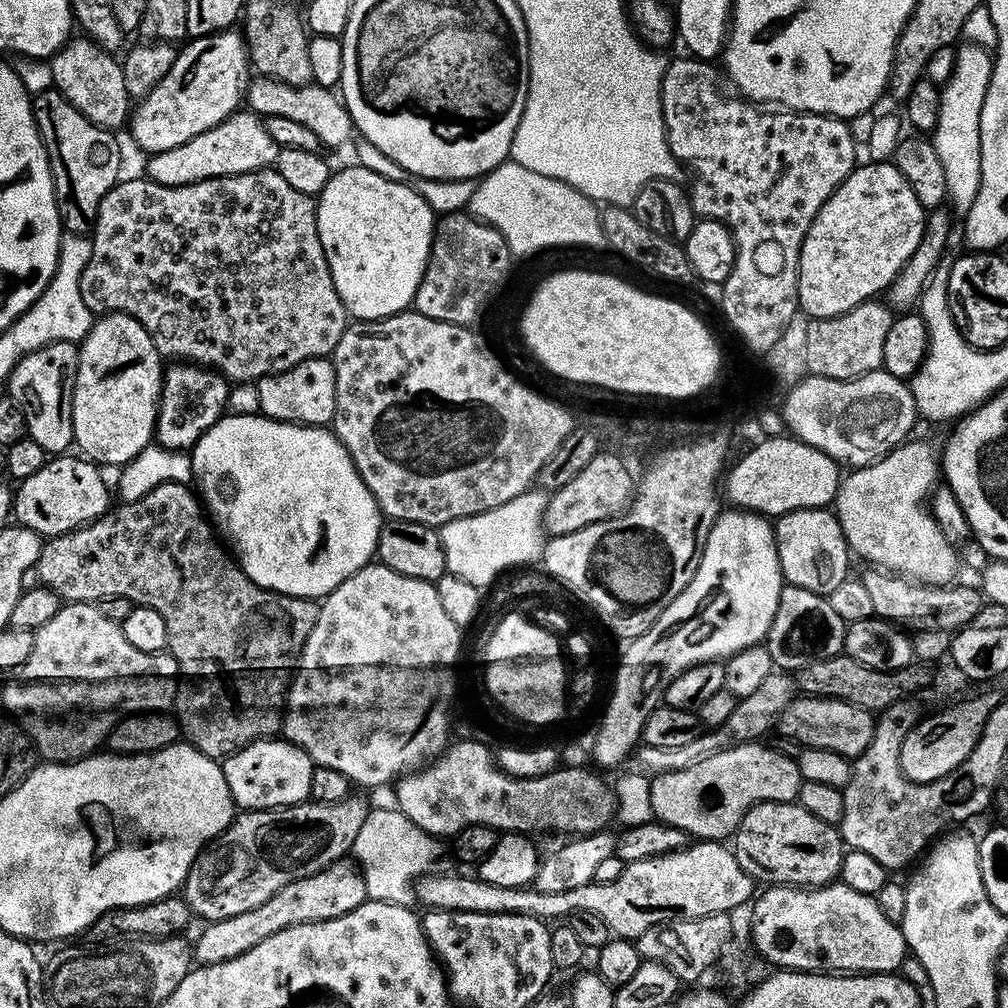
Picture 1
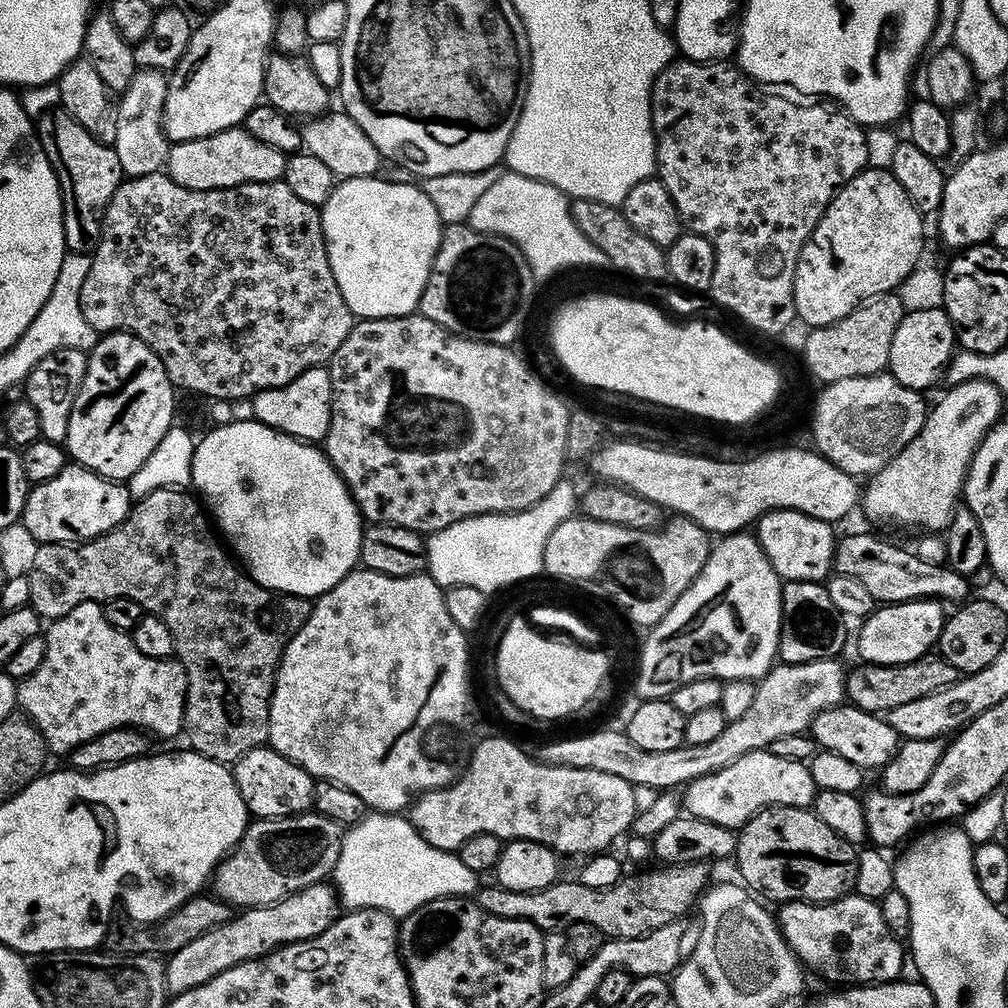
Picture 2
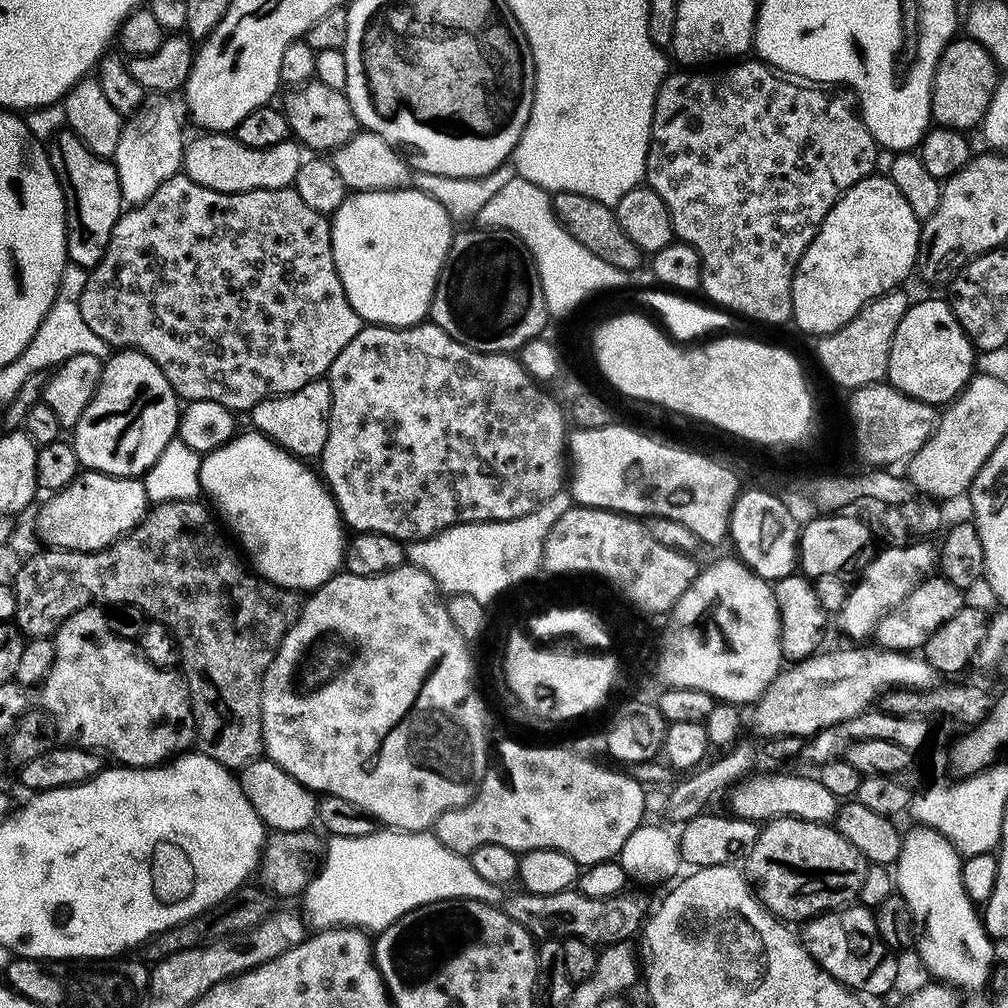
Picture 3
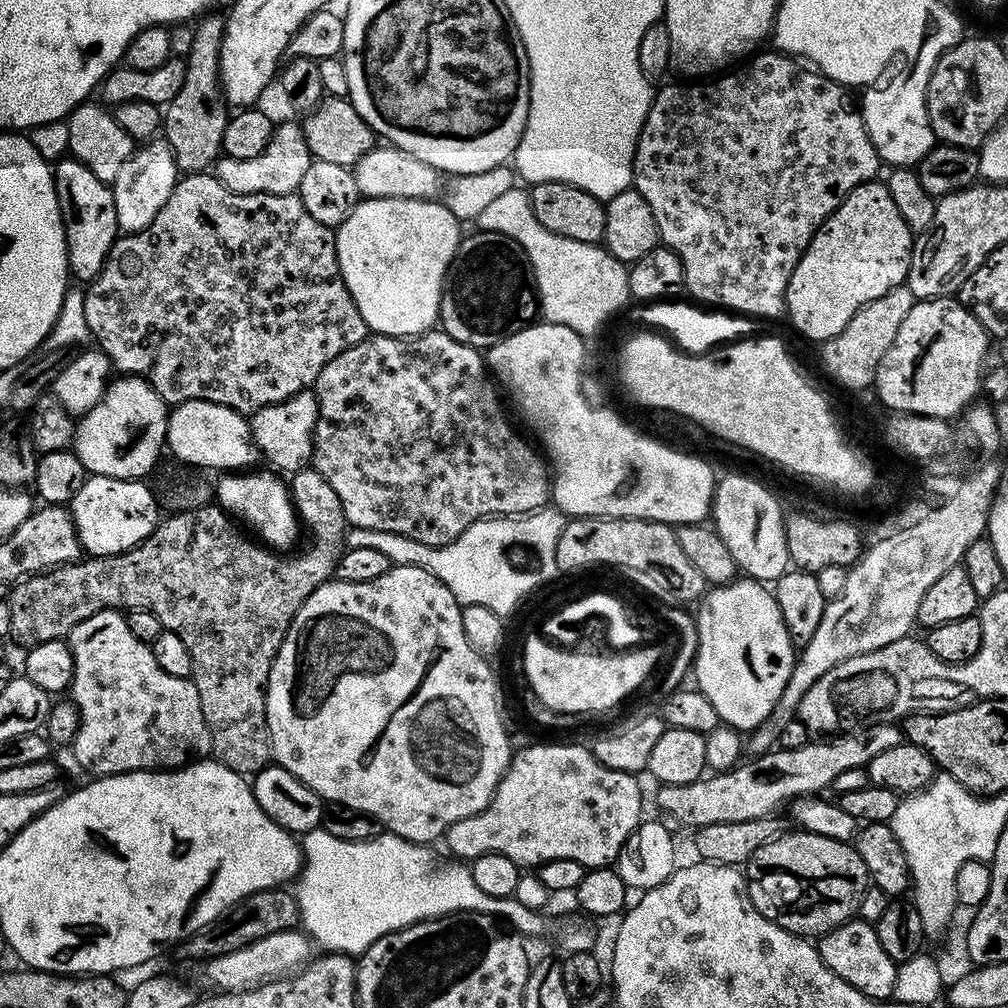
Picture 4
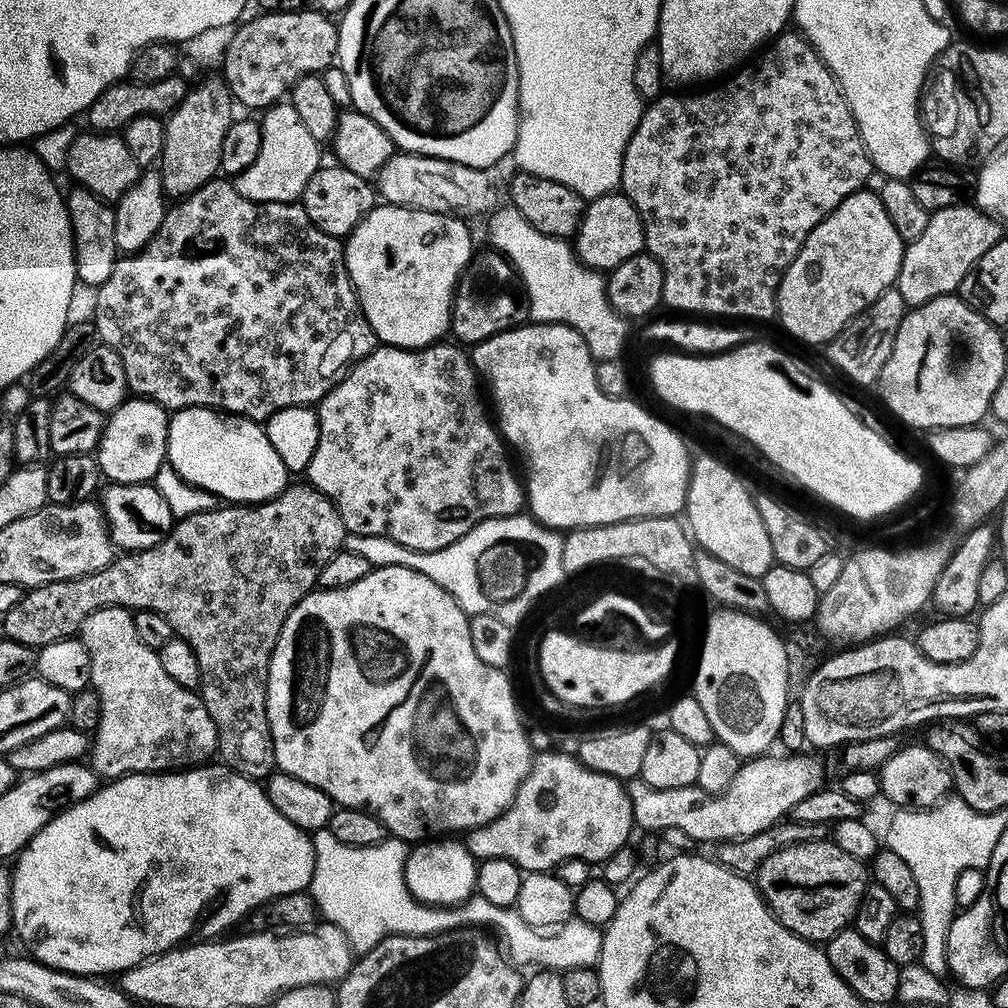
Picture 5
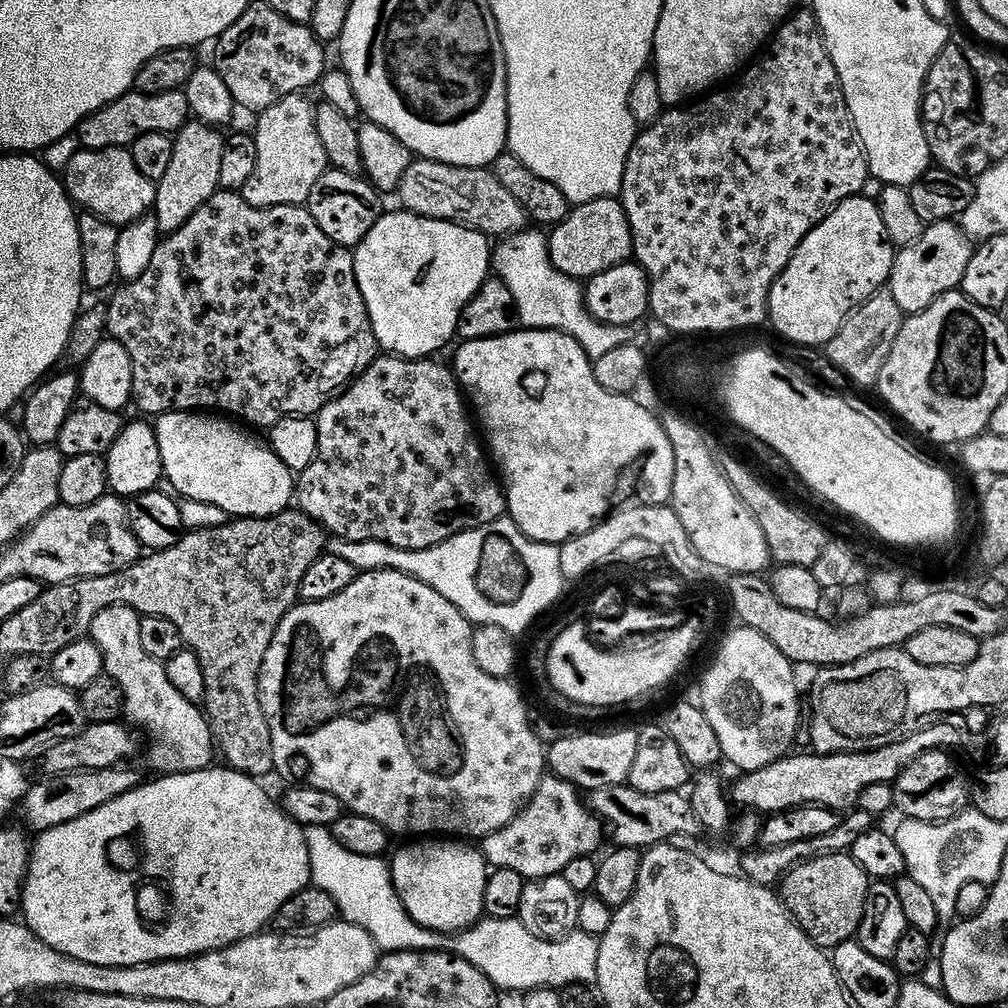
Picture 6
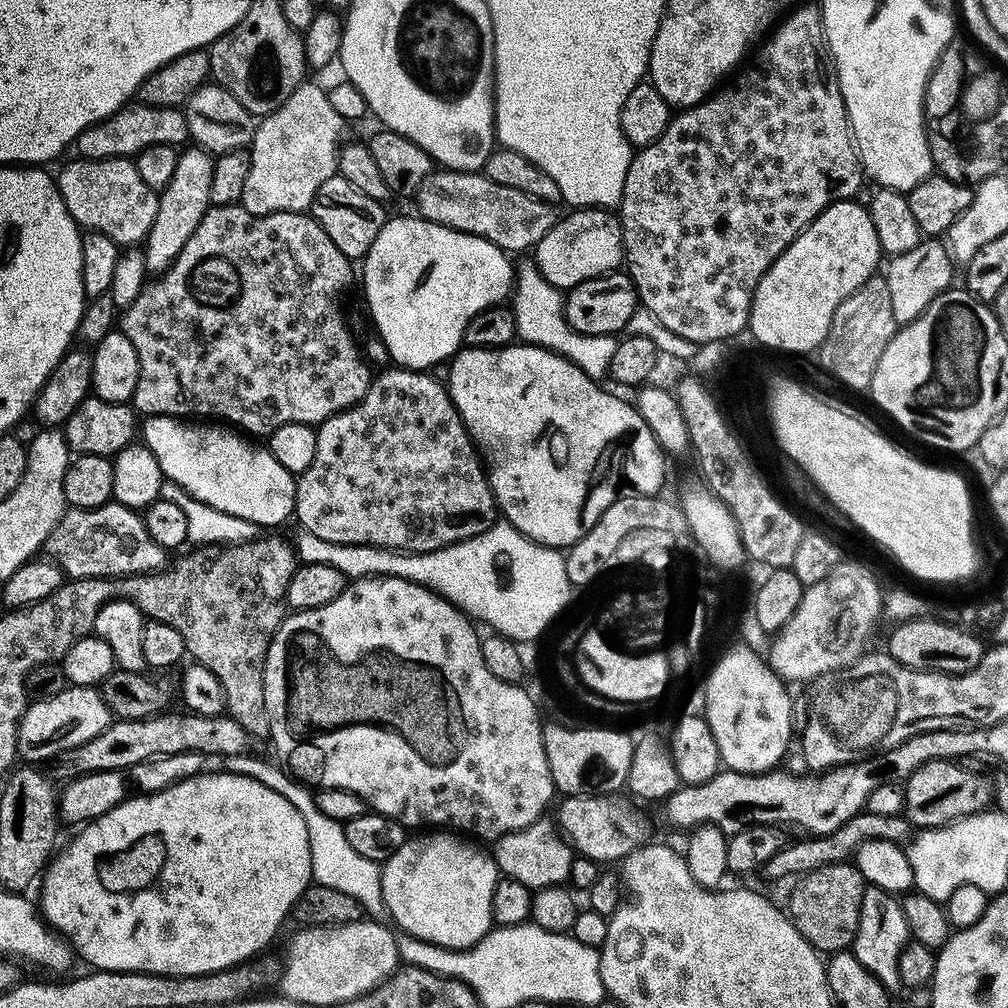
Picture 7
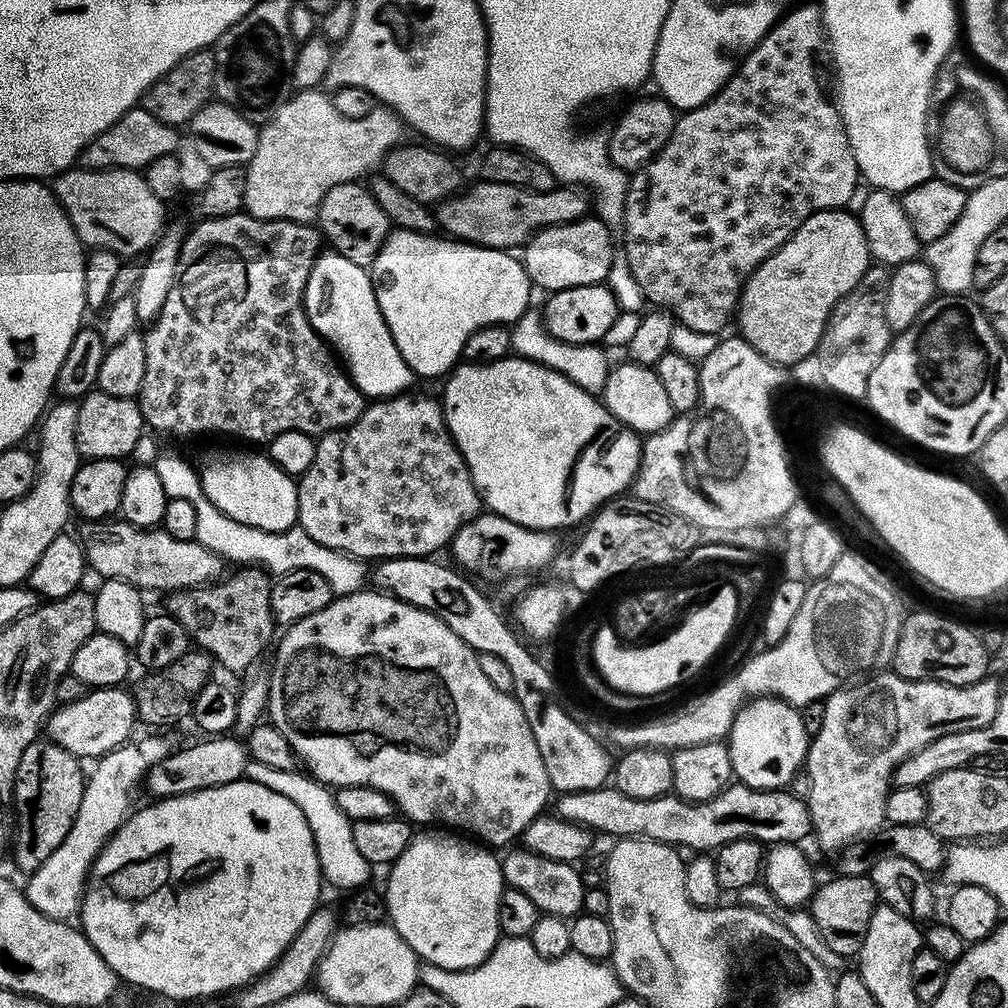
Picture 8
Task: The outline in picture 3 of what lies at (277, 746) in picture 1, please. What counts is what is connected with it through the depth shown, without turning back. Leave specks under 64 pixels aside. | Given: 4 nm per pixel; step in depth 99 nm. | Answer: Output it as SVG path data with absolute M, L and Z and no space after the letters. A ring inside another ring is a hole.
M261 758L245 764L238 776L240 789L246 794L254 814L272 832L307 832L317 823L317 797L311 788L307 788L298 778L286 774L282 766L273 760ZM313 824L313 825L312 825Z

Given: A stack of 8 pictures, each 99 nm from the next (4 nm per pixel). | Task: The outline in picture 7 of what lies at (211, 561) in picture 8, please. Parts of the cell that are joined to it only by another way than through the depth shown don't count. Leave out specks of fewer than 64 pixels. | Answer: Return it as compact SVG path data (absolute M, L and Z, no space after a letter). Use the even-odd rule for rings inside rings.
M109 502L97 508L68 508L54 526L46 545L47 555L64 571L65 577L106 578L137 576L165 567L166 550L146 530L144 517L135 508Z

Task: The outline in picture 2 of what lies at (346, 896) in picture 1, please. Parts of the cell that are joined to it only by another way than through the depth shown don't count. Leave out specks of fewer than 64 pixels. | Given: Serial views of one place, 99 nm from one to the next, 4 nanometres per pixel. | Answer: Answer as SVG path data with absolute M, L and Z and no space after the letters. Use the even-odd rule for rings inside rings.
M321 882L306 886L270 906L237 911L229 920L222 922L222 926L206 930L202 938L194 938L194 942L182 946L182 950L167 957L164 973L168 991L172 996L177 996L186 990L194 990L194 986L210 982L210 978L222 974L222 970L230 970L230 966L257 960L267 952L284 948L287 944L312 940L334 923L341 908L335 887L331 883Z

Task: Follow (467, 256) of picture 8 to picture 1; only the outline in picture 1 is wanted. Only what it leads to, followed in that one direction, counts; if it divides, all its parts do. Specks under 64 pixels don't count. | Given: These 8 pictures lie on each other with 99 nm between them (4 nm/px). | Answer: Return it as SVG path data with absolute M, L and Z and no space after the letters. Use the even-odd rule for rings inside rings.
M359 166L344 168L341 172L333 171L329 175L326 186L316 200L316 217L318 218L318 238L322 238L322 250L326 254L326 262L330 266L330 274L334 278L334 286L340 295L340 301L348 310L349 317L356 320L382 320L385 316L392 316L395 312L403 312L416 299L416 291L420 285L422 274L428 265L428 255L432 249L432 233L434 231L434 213L432 208L411 186L390 182L382 178L382 174L374 174L370 170Z

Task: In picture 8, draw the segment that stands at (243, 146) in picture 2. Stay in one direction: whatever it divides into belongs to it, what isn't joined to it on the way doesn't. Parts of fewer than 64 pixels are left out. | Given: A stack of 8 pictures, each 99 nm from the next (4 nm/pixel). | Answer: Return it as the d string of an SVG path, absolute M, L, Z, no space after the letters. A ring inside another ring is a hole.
M300 90L289 95L282 110L259 129L258 150L246 165L243 211L249 216L312 224L322 198L334 186L363 181L405 139L406 125L391 108L377 106L366 118L342 118L334 110L331 95L322 93Z

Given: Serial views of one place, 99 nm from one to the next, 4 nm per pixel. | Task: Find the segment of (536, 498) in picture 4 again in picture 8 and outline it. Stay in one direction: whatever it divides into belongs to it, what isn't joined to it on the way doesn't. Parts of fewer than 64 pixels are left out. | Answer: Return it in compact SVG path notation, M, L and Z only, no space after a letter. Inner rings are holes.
M401 394L377 399L365 407L363 414L349 428L341 428L339 432L325 432L323 436L316 440L314 462L310 462L310 470L306 470L298 477L296 486L298 526L302 530L306 530L306 534L310 534L310 538L314 538L314 542L318 542L322 546L330 546L330 550L345 552L347 556L355 556L357 560L365 562L393 560L399 556L423 556L428 558L436 554L439 548L447 549L451 545L454 534L458 534L458 530L462 526L466 526L466 522L470 522L480 515L482 511L480 495L474 486L464 456L448 433L441 401L439 399L431 400L428 396L412 395Z

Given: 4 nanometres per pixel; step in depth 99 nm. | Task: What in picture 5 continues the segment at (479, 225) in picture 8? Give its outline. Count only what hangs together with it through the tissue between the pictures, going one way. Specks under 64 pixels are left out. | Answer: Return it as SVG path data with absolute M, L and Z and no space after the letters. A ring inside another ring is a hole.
M400 150L382 165L374 184L378 189L379 199L385 204L437 212L443 216L484 218L498 207L496 188L488 175L483 168L471 168L453 160L443 160L437 156L418 156L415 152Z

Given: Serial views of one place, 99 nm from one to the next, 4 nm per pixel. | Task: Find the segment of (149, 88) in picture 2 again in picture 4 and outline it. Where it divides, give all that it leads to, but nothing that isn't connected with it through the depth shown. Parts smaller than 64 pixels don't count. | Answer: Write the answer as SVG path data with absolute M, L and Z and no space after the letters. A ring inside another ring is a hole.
M153 138L141 143L132 153L132 157L118 170L118 178L110 186L114 194L114 210L118 218L121 233L141 232L158 218L158 210L166 206L166 198L174 190L178 179L176 159L172 148L164 138Z

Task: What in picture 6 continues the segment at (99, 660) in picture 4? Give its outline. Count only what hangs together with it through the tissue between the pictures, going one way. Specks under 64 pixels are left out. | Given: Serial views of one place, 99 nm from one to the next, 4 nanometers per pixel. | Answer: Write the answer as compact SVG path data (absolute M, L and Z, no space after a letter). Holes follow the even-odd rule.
M121 604L106 606L92 616L90 638L98 650L102 650L106 675L123 688L123 715L129 716L127 719L137 729L144 728L143 735L152 739L148 748L148 764L153 773L193 772L209 767L213 763L212 752L214 756L212 725L201 705L190 702L190 698L182 698L181 692L170 683L170 678L166 678L163 663L146 654L138 634L140 617L133 608Z

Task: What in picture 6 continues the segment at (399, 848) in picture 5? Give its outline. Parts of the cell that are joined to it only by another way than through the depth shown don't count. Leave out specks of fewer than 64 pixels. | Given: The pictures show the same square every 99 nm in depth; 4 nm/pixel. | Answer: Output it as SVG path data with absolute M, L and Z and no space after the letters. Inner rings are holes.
M328 828L307 829L304 841L308 844L311 883L326 890L326 894L334 898L337 913L352 924L362 926L377 949L384 952L447 950L478 966L478 970L482 970L482 974L486 974L486 978L490 978L490 982L500 990L559 990L565 984L591 985L595 981L600 945L597 937L575 930L560 939L544 940L530 934L516 918L481 918L471 928L459 932L435 932L433 928L423 928L418 921L410 918L402 906L392 885L392 869L387 859L346 850L346 846L332 837Z

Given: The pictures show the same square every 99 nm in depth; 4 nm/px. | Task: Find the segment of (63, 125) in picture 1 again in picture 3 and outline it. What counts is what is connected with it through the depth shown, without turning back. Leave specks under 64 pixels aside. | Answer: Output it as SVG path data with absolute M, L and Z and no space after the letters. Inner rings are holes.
M67 130L52 135L47 141L46 151L64 195L68 259L83 268L94 269L98 262L102 262L102 254L106 254L110 234L125 207L115 163L91 152L82 138L78 138L78 134Z

